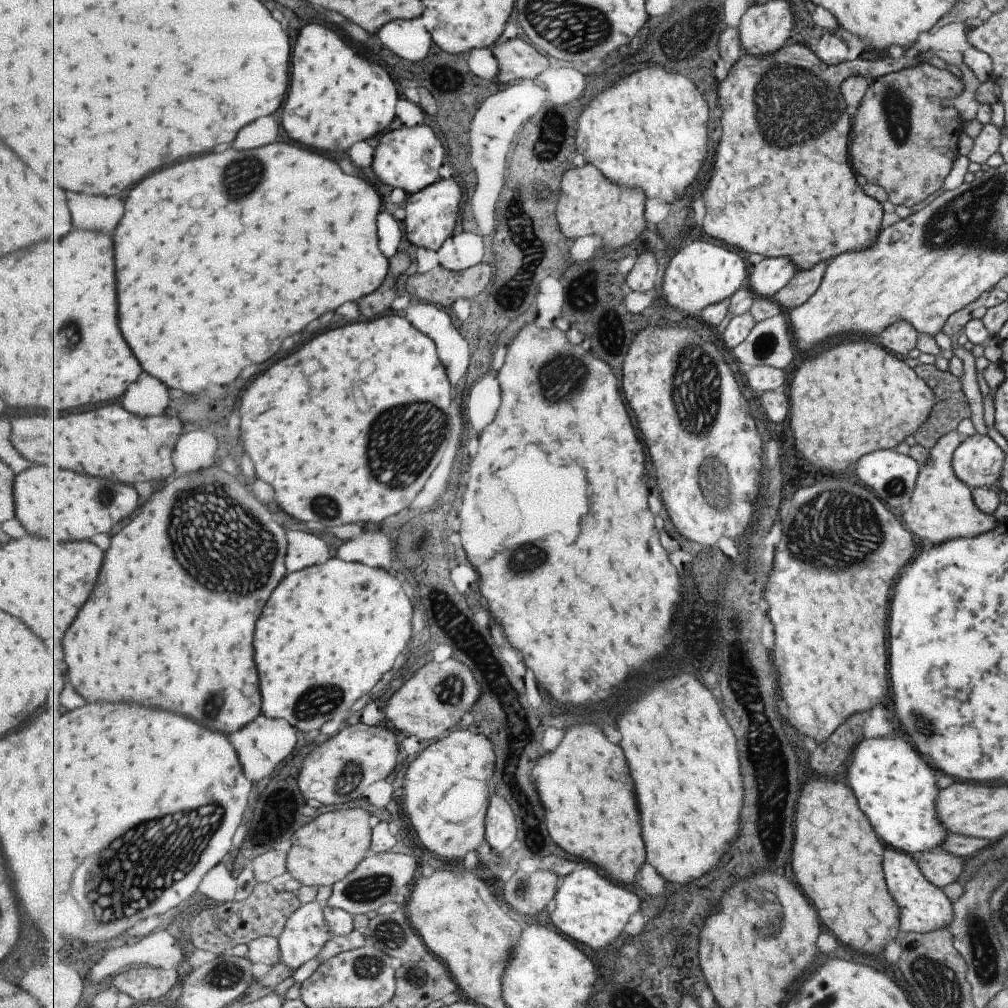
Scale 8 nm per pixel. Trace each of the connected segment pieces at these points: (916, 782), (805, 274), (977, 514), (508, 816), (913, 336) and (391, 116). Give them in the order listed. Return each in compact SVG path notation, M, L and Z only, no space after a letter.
M899 737L863 739L852 750L849 761L845 768L847 782L858 801L858 807L862 809L866 816L869 816L869 822L875 826L875 834L887 848L897 849L909 855L915 852L924 852L931 850L935 846L940 846L946 839L948 830L938 819L935 799L938 795L938 788L935 782L938 773L927 766L922 756L911 747L907 742L899 740Z
M827 261L811 267L809 271L799 271L783 290L774 295L783 310L791 311L800 307L818 290L822 276L825 274Z
M951 431L939 437L928 449L929 460L920 467L916 483L907 506L902 510L904 527L919 540L929 540L933 545L946 543L957 537L976 537L996 527L993 515L983 514L974 504L971 489L965 486L951 468L952 454L963 436Z
M493 788L486 816L486 840L492 851L500 855L517 838L517 820L511 804Z
M895 321L889 327L875 336L875 342L879 343L885 350L905 356L909 350L915 348L918 332L908 323Z
M319 24L305 26L295 44L295 60L291 62L291 94L283 108L283 126L289 138L323 152L347 152L353 144L383 134L394 122L399 102L397 84L389 76L391 74L385 66L377 66L371 58L361 56L339 32Z

